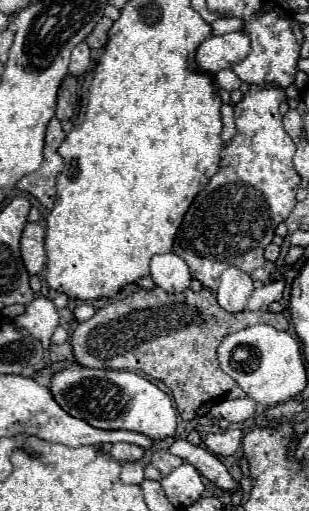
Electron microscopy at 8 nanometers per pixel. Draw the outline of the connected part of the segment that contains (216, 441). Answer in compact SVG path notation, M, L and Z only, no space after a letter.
M226 430L220 434L208 434L204 444L214 456L224 458L240 448L240 438L242 438L242 430Z

